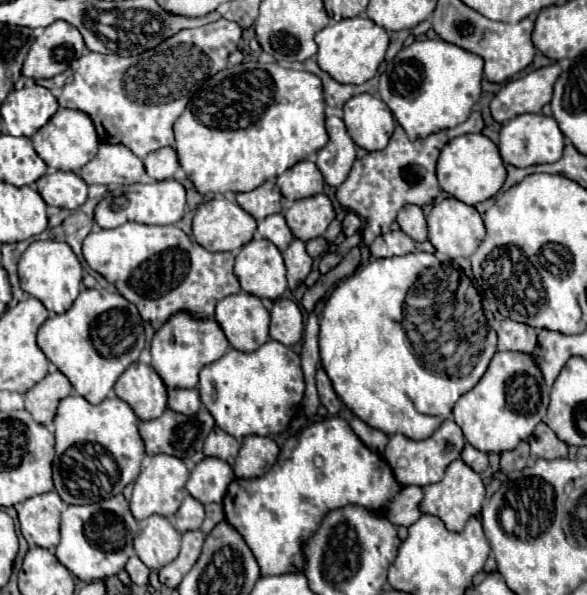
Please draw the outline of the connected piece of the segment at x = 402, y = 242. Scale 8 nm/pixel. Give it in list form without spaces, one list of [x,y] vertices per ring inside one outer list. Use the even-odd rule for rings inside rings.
[[[390,231],[386,235],[378,235],[370,243],[372,257],[394,257],[394,255],[406,255],[416,251],[416,243],[404,233],[404,231]]]

